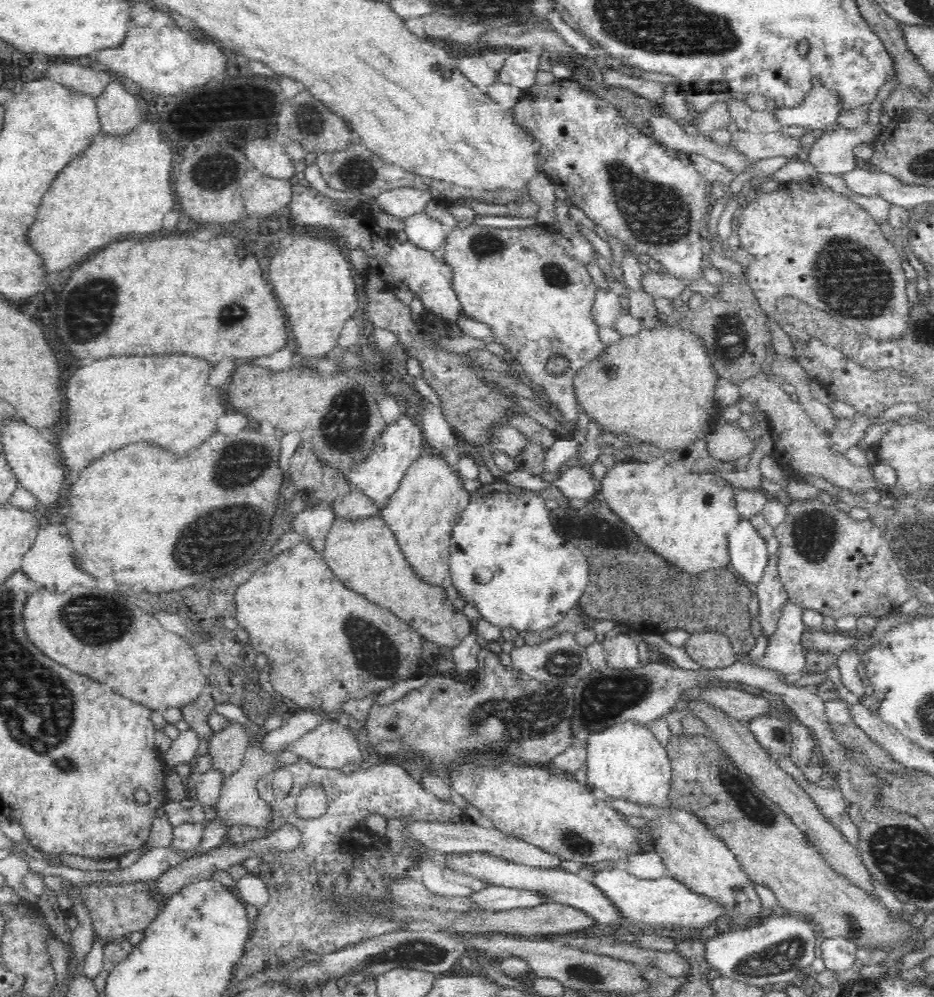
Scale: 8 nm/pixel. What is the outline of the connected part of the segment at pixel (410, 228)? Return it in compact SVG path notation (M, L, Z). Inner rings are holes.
M420 212L404 219L404 231L408 235L408 241L412 244L433 252L438 250L448 237L452 228L440 224L438 220L430 218L428 214Z

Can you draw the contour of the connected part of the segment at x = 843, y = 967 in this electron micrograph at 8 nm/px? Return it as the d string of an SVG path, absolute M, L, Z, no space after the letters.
M835 936L821 940L821 958L826 969L836 973L849 971L857 962L857 948L859 947L849 937Z

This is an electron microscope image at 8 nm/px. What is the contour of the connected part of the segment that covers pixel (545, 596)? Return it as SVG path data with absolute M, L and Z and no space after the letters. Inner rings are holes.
M495 480L471 494L468 506L454 525L449 548L451 584L463 600L478 608L482 618L501 630L513 627L526 633L552 628L570 608L578 606L579 597L586 590L588 562L582 551L558 534L544 501L536 492Z

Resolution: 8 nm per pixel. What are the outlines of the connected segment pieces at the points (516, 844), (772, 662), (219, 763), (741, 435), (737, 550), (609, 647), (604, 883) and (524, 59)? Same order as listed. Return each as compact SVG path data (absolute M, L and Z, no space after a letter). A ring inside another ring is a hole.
M441 821L436 822L417 822L412 823L408 828L402 831L403 836L411 836L418 842L423 844L427 850L432 850L435 853L442 854L443 856L452 853L469 853L479 852L490 856L502 858L511 863L518 863L528 865L531 867L542 867L558 869L562 866L564 859L557 854L546 852L538 848L535 844L526 842L521 838L514 837L500 830L494 828L486 829L474 822L450 824Z
M786 598L778 626L774 634L770 634L765 654L762 660L750 660L749 657L738 654L736 662L742 664L758 665L785 676L788 680L800 678L806 673L805 647L801 638L805 628L803 612L805 608Z
M230 722L228 728L213 732L209 740L209 752L216 770L224 774L234 774L242 767L244 756L253 734L244 726Z
M720 417L714 432L706 435L708 452L718 460L730 462L750 455L756 447L738 421L728 421Z
M742 519L729 534L728 552L730 564L747 583L758 584L768 564L767 541L760 536L754 525Z
M622 632L612 638L604 639L603 647L606 653L607 666L620 670L630 670L639 665L638 645L630 637L630 632Z
M617 865L612 870L591 874L589 881L598 885L598 888L621 909L625 920L629 920L629 926L624 926L624 931L654 931L656 928L674 928L675 925L700 930L704 926L712 925L714 920L728 916L730 912L728 904L724 901L702 896L688 885L674 880L672 876L662 876L656 880L639 879ZM634 926L638 928L633 928Z
M522 48L506 58L504 66L498 72L498 79L506 84L526 90L536 84L540 50Z

